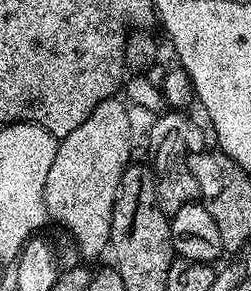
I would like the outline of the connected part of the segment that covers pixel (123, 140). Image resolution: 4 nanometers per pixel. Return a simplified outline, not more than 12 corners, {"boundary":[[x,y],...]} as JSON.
{"boundary":[[102,99],[61,136],[47,216],[94,259],[109,248],[130,115]]}

